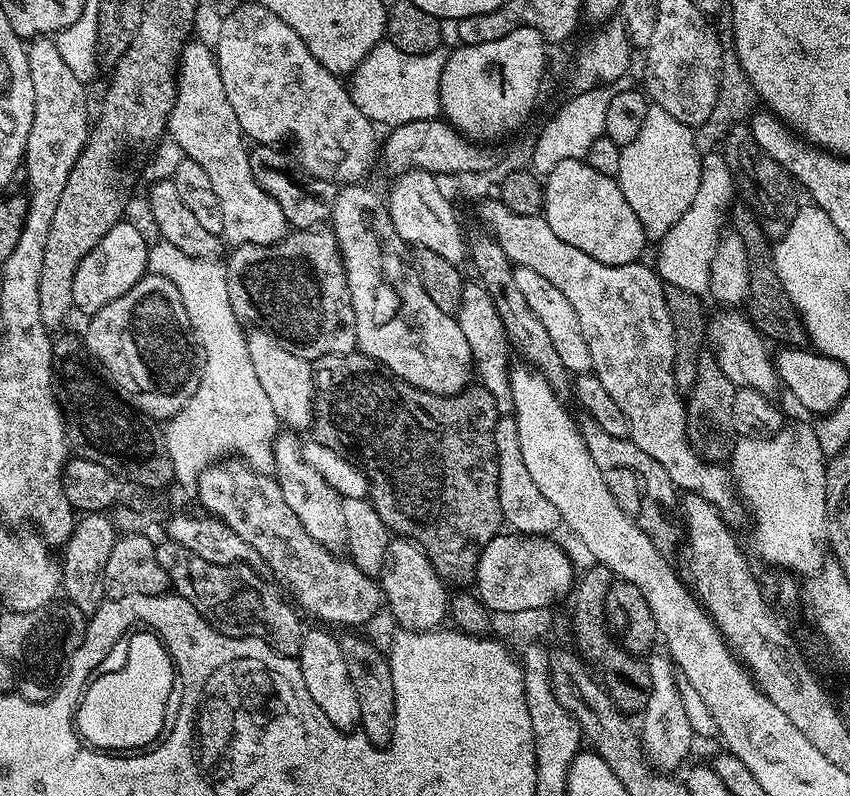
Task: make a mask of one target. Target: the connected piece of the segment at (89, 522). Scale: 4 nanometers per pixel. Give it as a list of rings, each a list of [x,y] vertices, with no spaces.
[[[89,512],[81,515],[76,522],[67,543],[62,546],[62,559],[60,560],[60,582],[62,592],[67,603],[78,606],[85,614],[97,612],[106,599],[104,591],[104,575],[106,574],[106,561],[110,558],[110,550],[114,550],[114,542],[118,538],[118,531],[112,524],[111,515],[104,512]]]

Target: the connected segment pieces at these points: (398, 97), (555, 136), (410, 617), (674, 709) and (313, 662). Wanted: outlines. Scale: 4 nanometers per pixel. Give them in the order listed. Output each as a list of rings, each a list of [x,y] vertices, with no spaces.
[[[390,42],[378,43],[374,46],[374,50],[370,50],[370,54],[366,54],[366,58],[362,58],[356,71],[351,73],[350,91],[352,98],[359,110],[362,110],[366,118],[372,120],[376,126],[382,126],[382,124],[395,126],[411,120],[435,120],[441,115],[440,79],[442,78],[442,70],[448,61],[448,53],[449,49],[441,46],[426,54],[406,54]]]
[[[627,74],[612,84],[598,85],[597,88],[570,95],[569,100],[553,114],[552,120],[546,121],[544,129],[539,130],[531,171],[547,174],[550,170],[554,170],[554,166],[558,166],[558,162],[583,160],[594,138],[604,135],[606,110],[610,106],[610,98],[614,98],[614,94],[622,94],[622,90],[633,88],[634,81],[631,78],[632,76]]]
[[[396,538],[388,545],[388,558],[378,577],[382,600],[392,611],[401,629],[410,632],[430,632],[449,619],[450,592],[445,581],[434,570],[430,558],[413,540]]]
[[[656,655],[647,657],[650,670],[650,702],[646,702],[643,713],[639,717],[638,731],[640,740],[644,744],[644,753],[648,755],[652,767],[665,774],[672,774],[677,771],[675,768],[687,758],[694,742],[694,735],[689,719],[686,718],[685,708],[682,707],[678,669],[673,664],[671,656]]]
[[[309,627],[302,638],[298,663],[306,682],[306,692],[314,702],[318,702],[320,714],[341,730],[355,729],[360,723],[358,694],[354,694],[354,682],[350,670],[346,670],[346,658],[342,658],[339,639],[320,628]]]

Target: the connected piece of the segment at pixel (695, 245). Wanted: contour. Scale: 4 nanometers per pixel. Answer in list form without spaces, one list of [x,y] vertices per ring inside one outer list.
[[[705,151],[701,155],[698,194],[694,194],[694,202],[690,202],[686,214],[682,214],[682,218],[678,218],[678,222],[674,222],[674,226],[670,226],[668,233],[658,241],[657,248],[660,249],[656,252],[654,263],[655,271],[665,284],[697,294],[708,291],[710,262],[725,227],[723,224],[726,224],[726,213],[734,200],[734,181],[727,159],[719,151],[716,152]]]

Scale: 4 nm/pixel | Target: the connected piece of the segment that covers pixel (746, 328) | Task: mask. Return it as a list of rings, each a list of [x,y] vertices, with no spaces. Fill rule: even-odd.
[[[720,310],[716,317],[713,315],[708,322],[706,340],[710,351],[716,356],[718,366],[722,366],[733,386],[758,390],[769,398],[775,397],[776,391],[781,391],[780,377],[776,374],[776,365],[770,352],[768,356],[769,345],[743,311]]]

